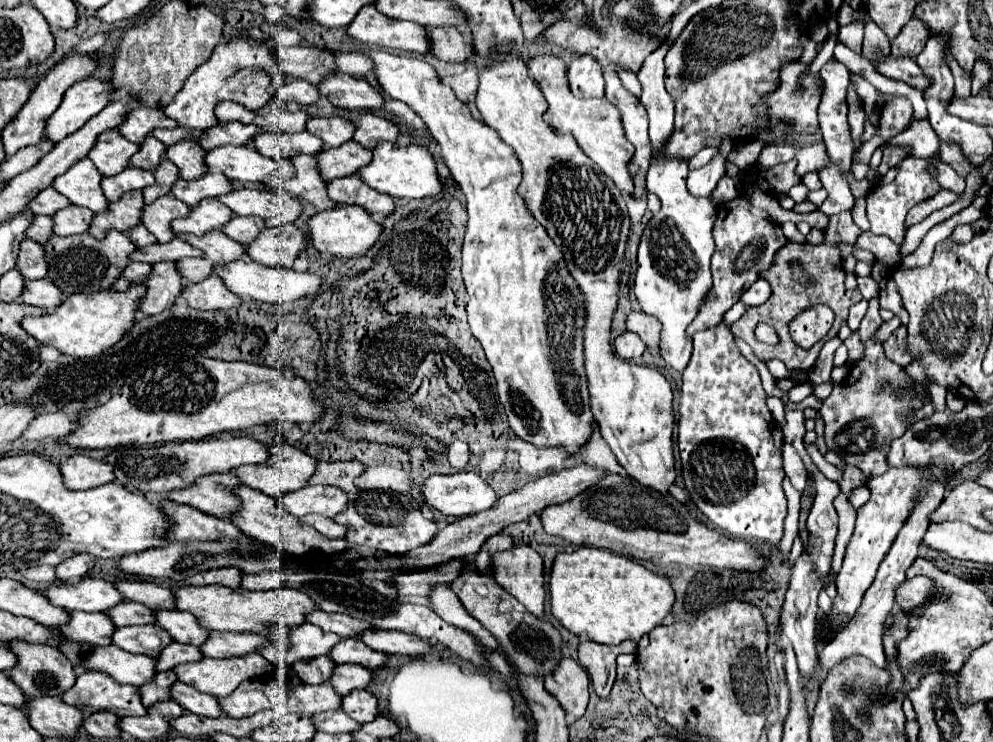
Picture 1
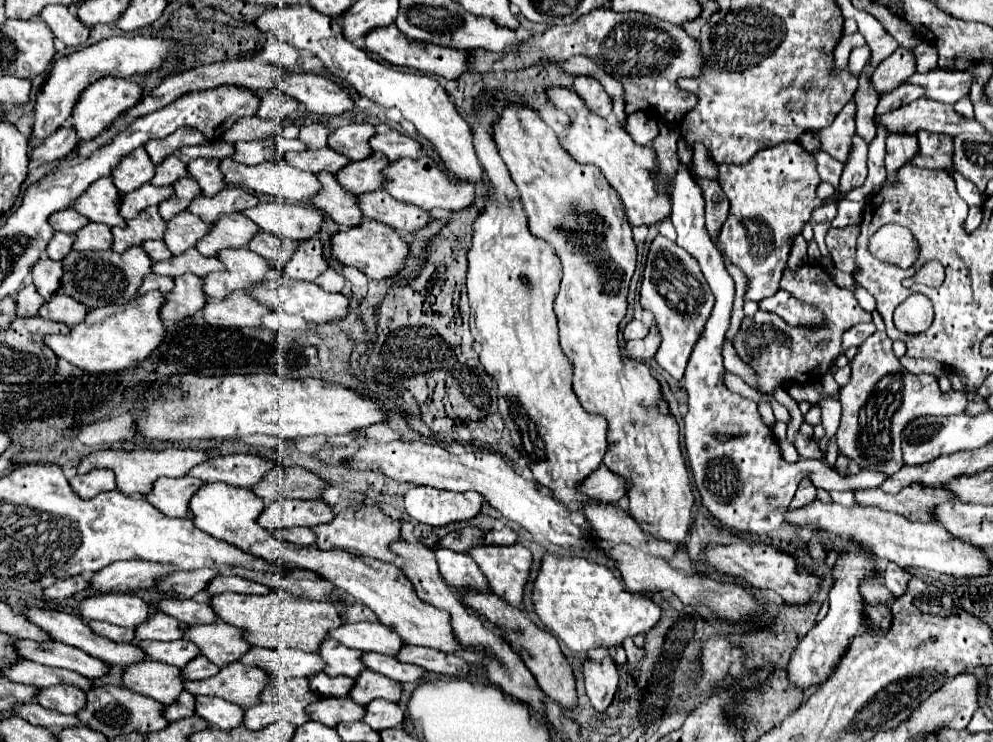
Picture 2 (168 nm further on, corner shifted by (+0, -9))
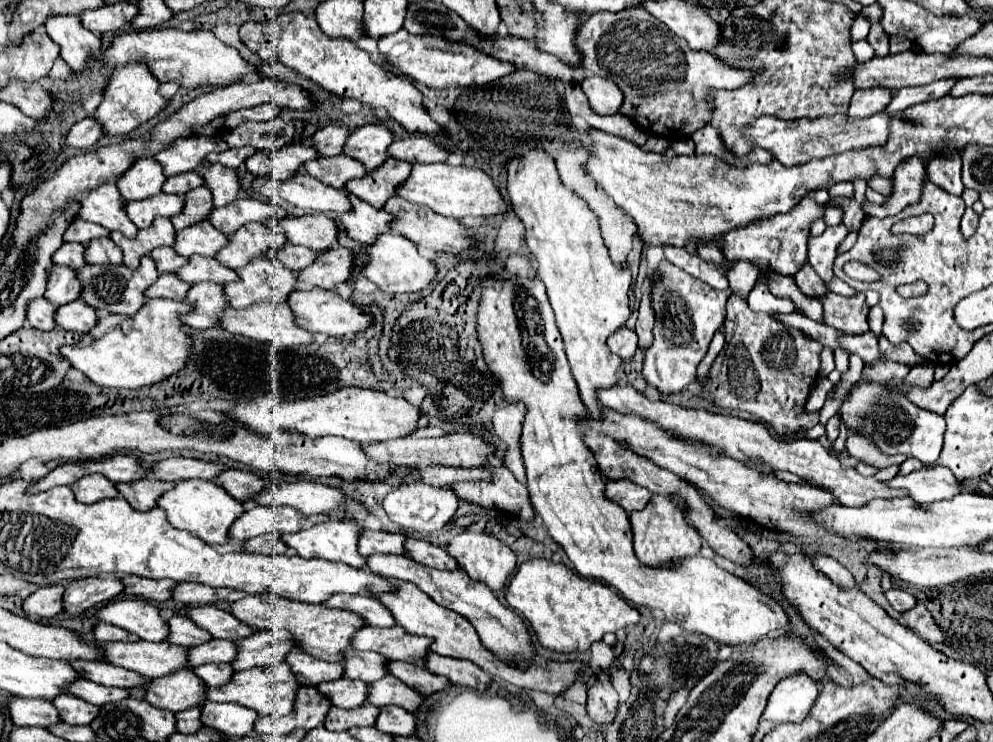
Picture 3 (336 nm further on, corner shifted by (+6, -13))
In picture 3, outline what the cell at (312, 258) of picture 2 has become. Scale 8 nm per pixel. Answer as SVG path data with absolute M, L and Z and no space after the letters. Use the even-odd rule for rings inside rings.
M335 246L331 250L321 252L319 258L315 258L315 262L307 266L307 270L301 270L297 278L303 286L333 290L335 284L349 280L351 266L353 266L353 252L349 252L347 248Z

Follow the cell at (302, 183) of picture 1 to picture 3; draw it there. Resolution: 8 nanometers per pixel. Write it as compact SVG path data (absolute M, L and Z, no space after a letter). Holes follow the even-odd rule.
M351 194L351 210L339 216L339 220L349 238L367 246L367 244L373 244L379 234L387 232L387 222L391 220L391 216L385 210L373 208L371 204Z

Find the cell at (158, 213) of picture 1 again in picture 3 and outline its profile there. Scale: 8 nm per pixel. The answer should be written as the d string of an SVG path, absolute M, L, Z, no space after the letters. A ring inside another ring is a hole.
M207 220L197 222L195 226L187 226L187 230L179 230L175 236L175 246L173 250L179 256L215 256L223 246L227 244L227 236L215 230Z

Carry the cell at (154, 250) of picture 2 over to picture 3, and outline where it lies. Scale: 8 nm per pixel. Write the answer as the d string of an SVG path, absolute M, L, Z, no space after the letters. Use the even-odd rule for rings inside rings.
M155 248L155 250L151 250L149 256L155 260L159 274L163 274L163 272L175 272L177 268L181 268L181 266L187 264L187 258L179 256L173 248Z

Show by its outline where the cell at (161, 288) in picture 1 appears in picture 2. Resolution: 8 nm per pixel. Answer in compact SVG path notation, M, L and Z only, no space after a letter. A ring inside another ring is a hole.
M185 274L175 278L175 288L165 296L165 306L161 308L161 318L177 322L189 318L203 310L207 304L207 294L203 292L203 278L195 274Z

